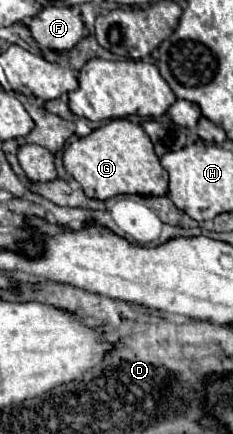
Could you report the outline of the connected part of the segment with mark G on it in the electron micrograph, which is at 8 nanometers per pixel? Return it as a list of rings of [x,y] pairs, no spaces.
[[[113,119],[111,123],[91,131],[87,137],[73,141],[63,155],[67,173],[83,187],[87,197],[109,199],[115,195],[165,195],[167,171],[161,167],[153,151],[153,143],[141,125],[127,119]]]

